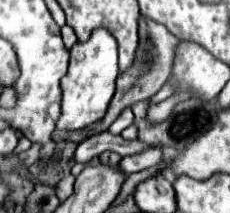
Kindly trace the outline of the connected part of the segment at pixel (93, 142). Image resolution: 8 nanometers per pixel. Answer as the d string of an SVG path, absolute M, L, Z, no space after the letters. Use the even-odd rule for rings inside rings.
M104 131L104 133L96 133L96 135L84 139L82 143L78 143L74 159L80 163L88 163L92 157L100 155L102 151L116 151L120 155L124 155L128 151L128 155L134 155L134 153L140 153L144 149L148 149L148 145L144 145L138 139L126 141L120 135L112 135L112 133Z

